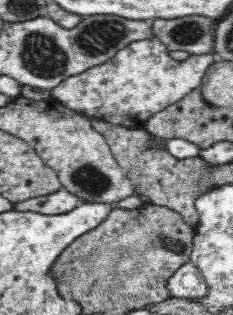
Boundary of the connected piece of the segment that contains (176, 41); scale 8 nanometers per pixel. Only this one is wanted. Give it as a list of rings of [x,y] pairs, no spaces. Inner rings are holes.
[[[187,16],[181,20],[153,20],[150,26],[154,38],[157,38],[169,53],[185,52],[189,55],[211,55],[215,56],[216,19],[205,18],[205,16]]]

